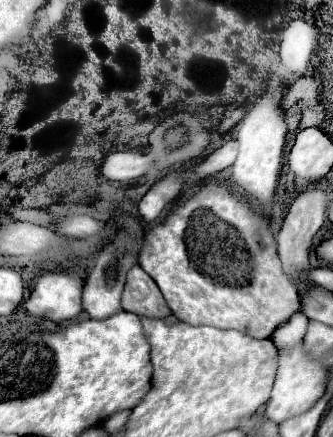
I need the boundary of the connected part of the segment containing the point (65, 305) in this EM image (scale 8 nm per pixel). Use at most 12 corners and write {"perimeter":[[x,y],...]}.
{"perimeter":[[74,271],[42,273],[24,309],[60,323],[80,315]]}

